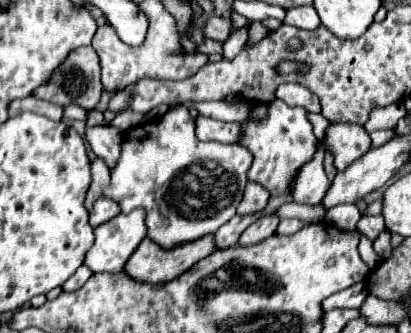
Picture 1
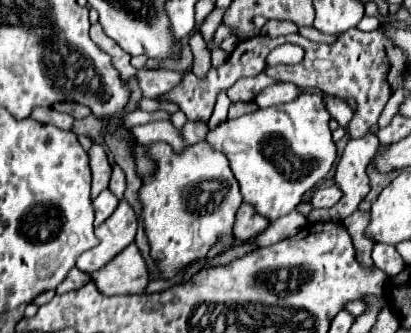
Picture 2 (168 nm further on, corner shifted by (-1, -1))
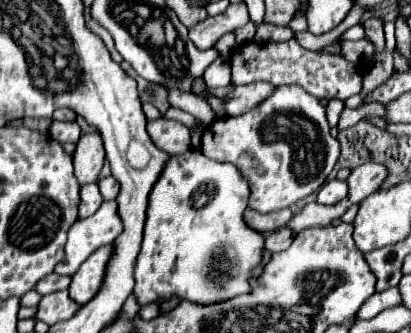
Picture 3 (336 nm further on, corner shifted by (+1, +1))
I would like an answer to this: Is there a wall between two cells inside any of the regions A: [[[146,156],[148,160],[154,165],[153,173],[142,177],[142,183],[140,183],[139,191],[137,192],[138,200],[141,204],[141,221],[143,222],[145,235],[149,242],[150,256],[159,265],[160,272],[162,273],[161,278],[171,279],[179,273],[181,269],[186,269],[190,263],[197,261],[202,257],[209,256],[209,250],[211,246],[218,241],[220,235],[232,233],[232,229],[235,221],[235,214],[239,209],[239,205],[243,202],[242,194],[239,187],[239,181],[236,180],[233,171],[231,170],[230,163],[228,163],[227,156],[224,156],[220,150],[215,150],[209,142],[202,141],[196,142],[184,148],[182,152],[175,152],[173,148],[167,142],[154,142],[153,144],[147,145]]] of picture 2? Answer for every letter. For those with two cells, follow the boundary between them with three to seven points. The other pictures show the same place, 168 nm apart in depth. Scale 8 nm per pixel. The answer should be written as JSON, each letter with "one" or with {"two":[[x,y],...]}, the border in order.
{"A":"one"}

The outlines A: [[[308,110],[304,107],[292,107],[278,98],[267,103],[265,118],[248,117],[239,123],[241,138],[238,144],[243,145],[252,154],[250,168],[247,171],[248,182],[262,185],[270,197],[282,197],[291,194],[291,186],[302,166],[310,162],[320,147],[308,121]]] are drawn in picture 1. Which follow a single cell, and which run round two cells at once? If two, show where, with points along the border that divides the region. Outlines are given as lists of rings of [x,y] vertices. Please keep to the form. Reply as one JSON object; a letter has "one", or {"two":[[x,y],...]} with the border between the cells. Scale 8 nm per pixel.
{"A":"one"}

